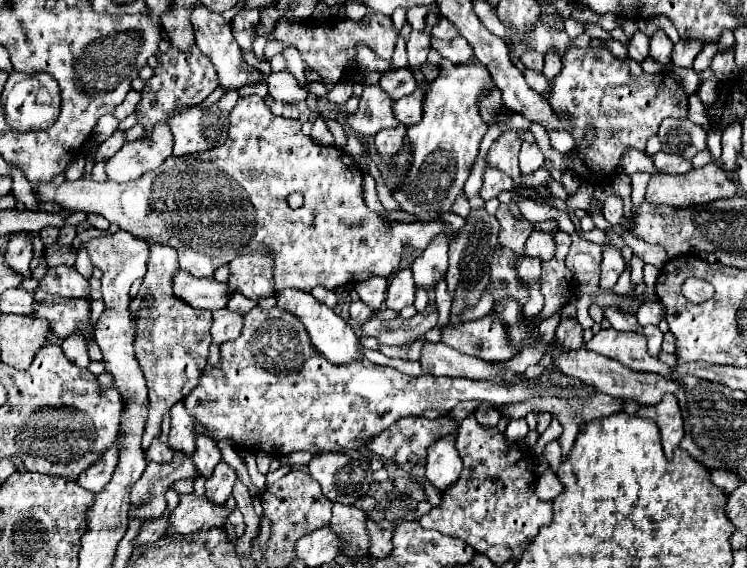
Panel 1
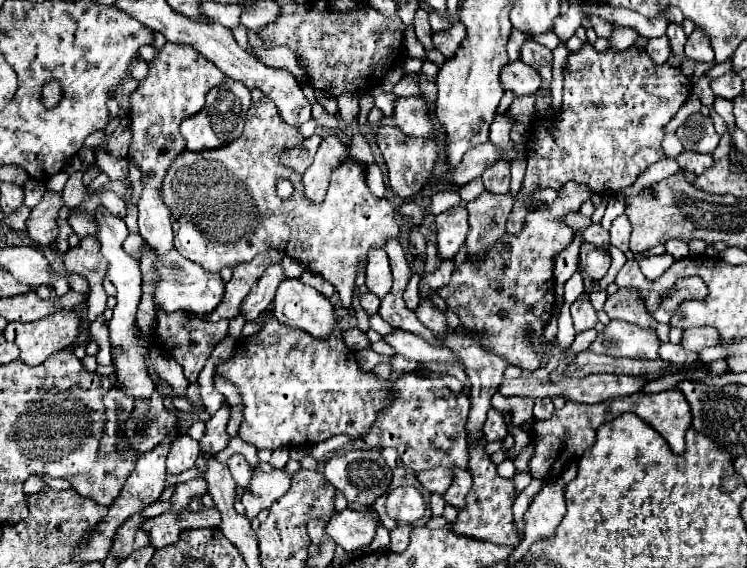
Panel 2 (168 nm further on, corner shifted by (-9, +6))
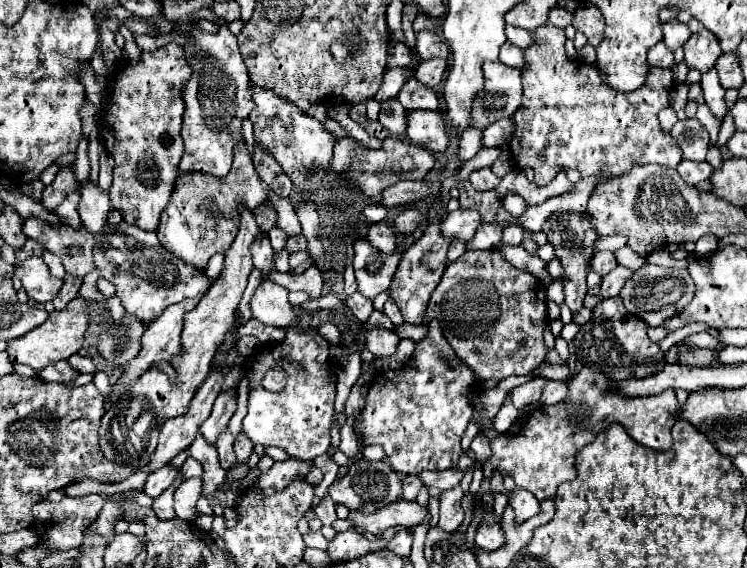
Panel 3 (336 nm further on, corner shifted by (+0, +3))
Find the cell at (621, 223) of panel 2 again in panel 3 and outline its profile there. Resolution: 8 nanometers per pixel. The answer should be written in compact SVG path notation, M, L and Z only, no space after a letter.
M597 252L597 254L593 256L593 260L591 260L591 268L593 268L601 278L607 276L615 266L617 266L617 260L615 260L613 252Z

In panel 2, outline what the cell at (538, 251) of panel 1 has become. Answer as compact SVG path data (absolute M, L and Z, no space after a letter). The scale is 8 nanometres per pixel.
M574 183L564 185L554 203L548 203L542 207L542 211L534 211L534 213L530 213L530 217L526 217L526 225L524 225L522 233L518 233L518 237L502 235L502 241L498 241L498 245L494 245L494 249L490 249L486 253L486 261L482 261L482 263L464 261L452 273L450 283L446 287L438 289L438 295L446 301L448 309L454 309L460 315L462 325L486 333L486 341L480 341L480 343L486 349L506 357L510 361L510 365L516 365L520 369L532 369L532 371L540 367L540 357L536 353L532 353L526 333L528 333L528 329L534 329L540 335L544 325L548 323L548 319L554 313L554 305L556 305L554 273L552 273L554 259L574 239L574 231L564 223L564 217L568 213L578 213L580 205L584 201L592 199L592 195L594 195L594 191L590 191L586 185L574 185Z

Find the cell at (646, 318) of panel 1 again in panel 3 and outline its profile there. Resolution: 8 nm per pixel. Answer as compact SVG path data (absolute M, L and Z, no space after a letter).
M647 264L641 270L633 272L633 276L623 284L619 298L631 314L637 314L649 326L659 326L675 312L681 312L693 300L693 294L695 294L695 284L687 268L663 268Z

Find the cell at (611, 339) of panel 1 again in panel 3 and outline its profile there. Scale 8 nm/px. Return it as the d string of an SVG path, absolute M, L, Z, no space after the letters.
M621 304L619 312L611 318L595 312L591 322L583 324L575 336L575 354L583 362L583 366L593 368L595 372L605 372L611 380L627 380L627 378L647 378L665 368L665 352L659 344L651 342L647 336L647 324L637 316L631 316Z

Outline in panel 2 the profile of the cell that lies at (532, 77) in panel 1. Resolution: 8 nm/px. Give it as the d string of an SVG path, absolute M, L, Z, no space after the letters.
M520 59L514 63L508 63L502 69L504 89L512 89L516 95L536 93L540 89L540 83L542 83L542 77L538 75L538 71L532 69L530 65L522 63Z

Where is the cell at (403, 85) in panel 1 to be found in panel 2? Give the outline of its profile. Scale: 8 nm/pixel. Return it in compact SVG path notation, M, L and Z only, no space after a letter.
M414 73L404 75L392 89L392 93L396 93L398 97L412 97L418 95L418 77Z

